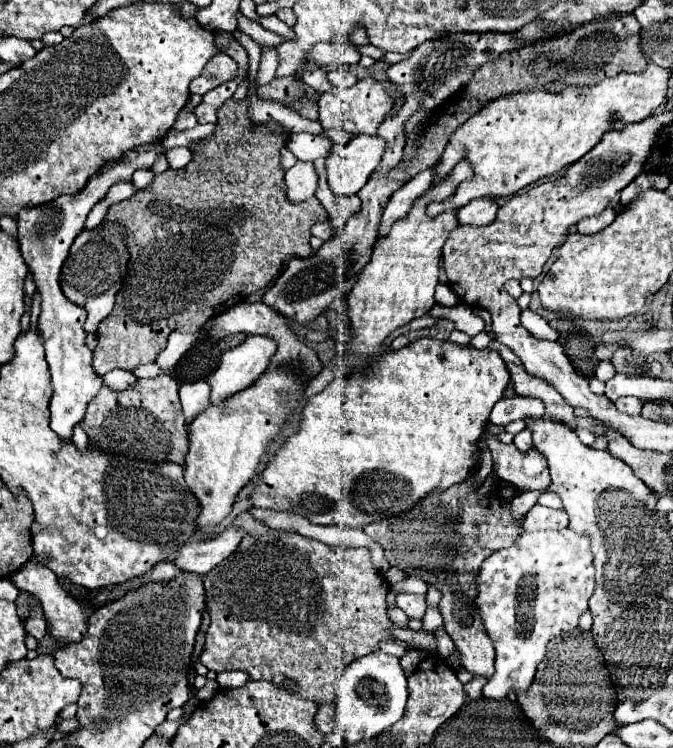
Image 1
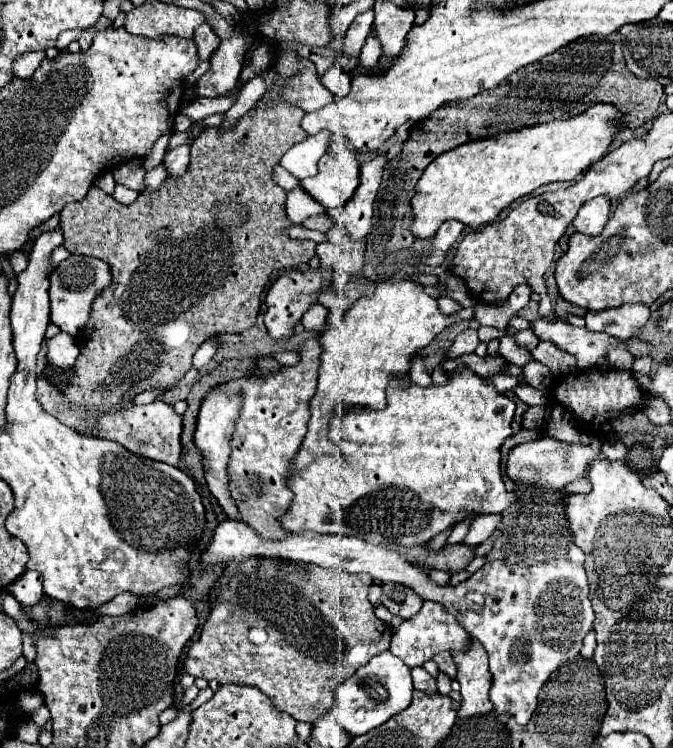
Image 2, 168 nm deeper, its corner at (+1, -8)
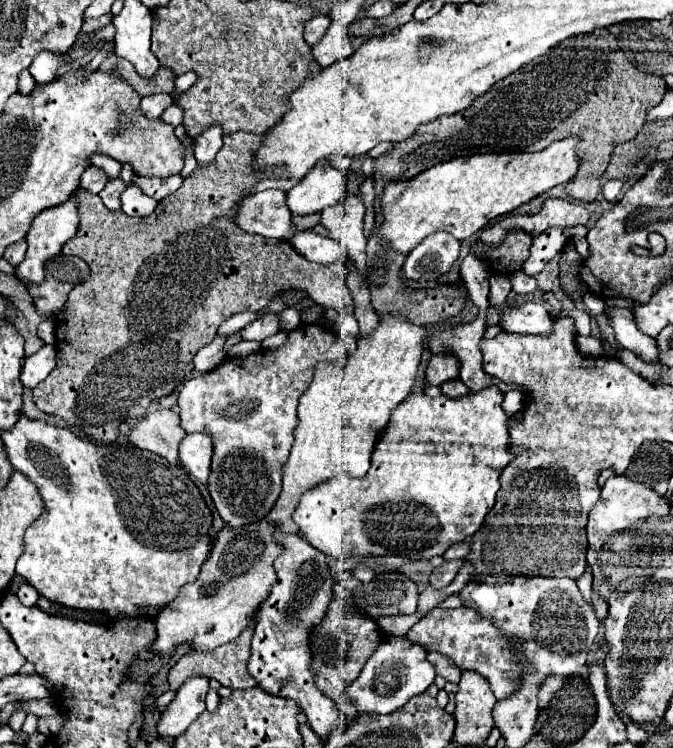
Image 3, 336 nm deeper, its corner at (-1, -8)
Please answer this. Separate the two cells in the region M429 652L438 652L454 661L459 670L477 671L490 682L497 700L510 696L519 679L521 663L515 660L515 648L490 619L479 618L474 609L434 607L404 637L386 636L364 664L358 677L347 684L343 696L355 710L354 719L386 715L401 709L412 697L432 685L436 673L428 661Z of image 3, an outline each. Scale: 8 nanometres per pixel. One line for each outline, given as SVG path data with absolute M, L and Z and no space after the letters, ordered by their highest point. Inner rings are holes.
M459 605L457 608L434 607L428 611L403 637L409 643L417 643L418 646L429 652L438 652L454 661L459 670L477 671L490 682L492 692L497 700L510 696L515 690L516 680L519 679L521 663L515 660L515 648L512 641L507 640L501 631L495 627L490 619L479 618L474 609Z
M386 636L370 655L360 675L343 690L343 696L355 710L354 719L393 713L406 706L412 697L426 692L437 675L427 654L417 643L409 643L403 637Z

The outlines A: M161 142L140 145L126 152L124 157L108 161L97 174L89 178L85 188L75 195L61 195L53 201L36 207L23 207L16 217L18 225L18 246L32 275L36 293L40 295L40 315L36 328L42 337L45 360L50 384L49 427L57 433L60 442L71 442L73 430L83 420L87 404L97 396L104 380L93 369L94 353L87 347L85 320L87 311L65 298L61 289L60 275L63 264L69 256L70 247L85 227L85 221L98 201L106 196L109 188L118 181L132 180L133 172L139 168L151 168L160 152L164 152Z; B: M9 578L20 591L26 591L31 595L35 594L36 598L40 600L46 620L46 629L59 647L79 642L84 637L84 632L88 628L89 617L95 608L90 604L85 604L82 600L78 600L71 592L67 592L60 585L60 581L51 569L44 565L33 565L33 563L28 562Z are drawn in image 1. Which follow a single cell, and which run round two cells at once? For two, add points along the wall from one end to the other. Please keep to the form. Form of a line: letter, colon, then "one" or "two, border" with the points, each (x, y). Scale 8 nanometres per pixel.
A: one
B: one

